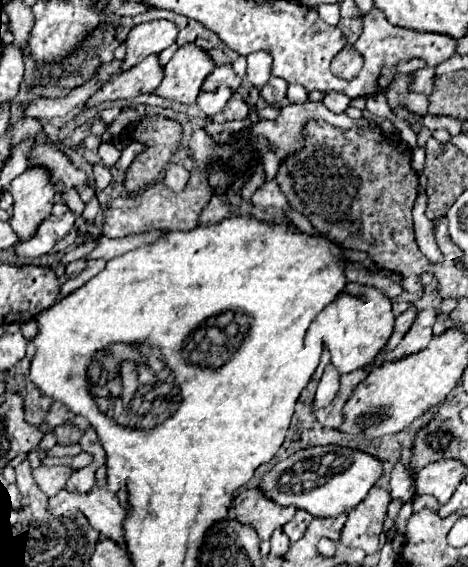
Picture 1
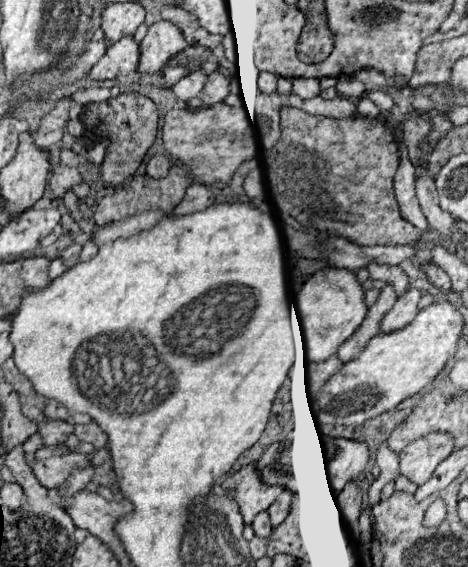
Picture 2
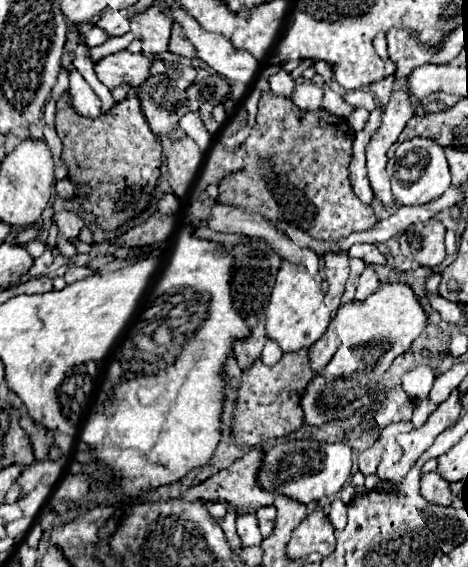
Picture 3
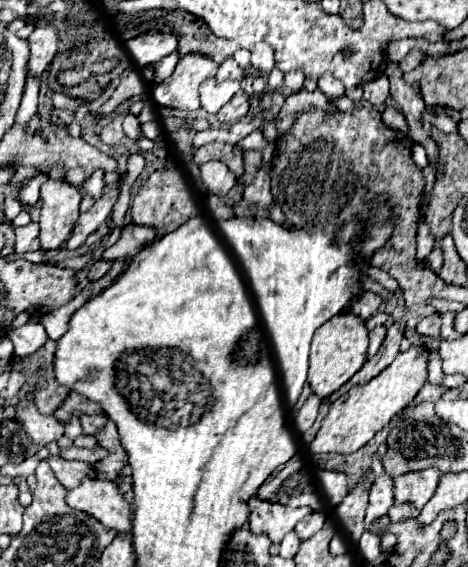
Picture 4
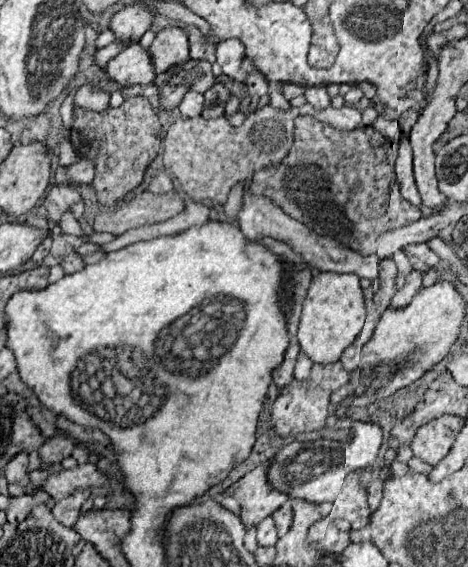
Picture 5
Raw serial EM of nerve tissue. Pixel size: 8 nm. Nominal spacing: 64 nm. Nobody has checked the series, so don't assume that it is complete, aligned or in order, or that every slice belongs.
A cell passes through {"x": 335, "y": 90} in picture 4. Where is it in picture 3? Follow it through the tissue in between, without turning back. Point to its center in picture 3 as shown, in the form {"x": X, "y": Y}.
{"x": 283, "y": 84}

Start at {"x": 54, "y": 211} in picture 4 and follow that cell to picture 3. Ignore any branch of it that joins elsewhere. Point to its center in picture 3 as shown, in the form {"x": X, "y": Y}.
{"x": 20, "y": 195}

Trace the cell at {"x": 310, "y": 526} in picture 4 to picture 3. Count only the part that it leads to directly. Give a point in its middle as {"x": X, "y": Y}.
{"x": 267, "y": 518}

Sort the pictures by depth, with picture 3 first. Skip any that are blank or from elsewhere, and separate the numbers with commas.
3, 5, 2, 1, 4

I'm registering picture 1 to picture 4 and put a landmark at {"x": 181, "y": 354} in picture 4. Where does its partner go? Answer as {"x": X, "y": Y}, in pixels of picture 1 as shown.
{"x": 153, "y": 347}

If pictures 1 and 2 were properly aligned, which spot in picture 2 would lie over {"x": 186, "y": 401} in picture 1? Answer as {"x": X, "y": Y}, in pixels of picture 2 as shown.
{"x": 181, "y": 384}

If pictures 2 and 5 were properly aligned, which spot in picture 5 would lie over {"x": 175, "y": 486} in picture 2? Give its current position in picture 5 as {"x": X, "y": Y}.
{"x": 167, "y": 500}

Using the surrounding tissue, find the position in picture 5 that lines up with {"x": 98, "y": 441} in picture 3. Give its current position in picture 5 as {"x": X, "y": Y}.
{"x": 138, "y": 442}

